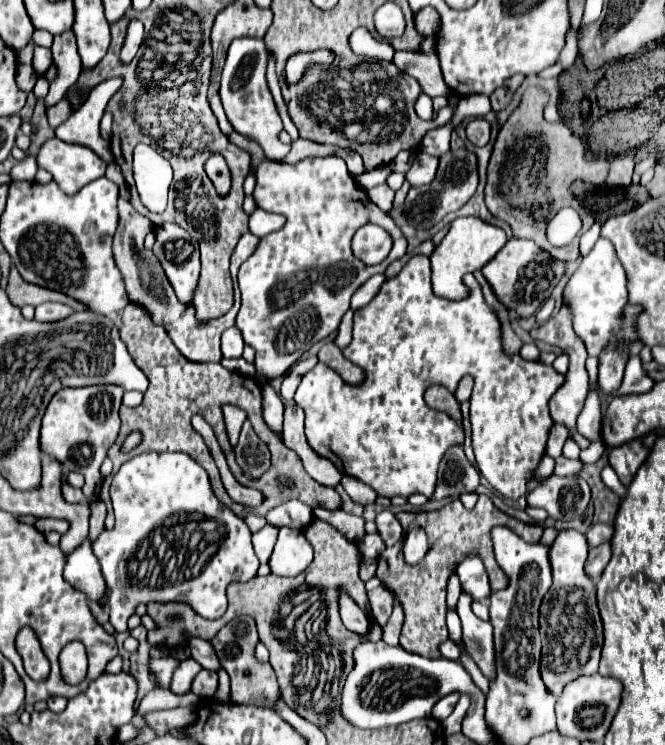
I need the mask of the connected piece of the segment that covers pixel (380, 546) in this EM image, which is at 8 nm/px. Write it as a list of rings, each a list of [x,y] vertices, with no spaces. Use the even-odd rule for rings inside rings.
[[[365,534],[365,540],[359,544],[359,548],[363,550],[365,558],[377,558],[385,550],[385,544],[383,544],[381,536],[377,536],[377,534]]]

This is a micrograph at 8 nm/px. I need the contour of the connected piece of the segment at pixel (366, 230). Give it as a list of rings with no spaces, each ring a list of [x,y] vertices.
[[[367,224],[355,232],[351,248],[361,262],[379,264],[391,250],[391,236],[383,228]]]

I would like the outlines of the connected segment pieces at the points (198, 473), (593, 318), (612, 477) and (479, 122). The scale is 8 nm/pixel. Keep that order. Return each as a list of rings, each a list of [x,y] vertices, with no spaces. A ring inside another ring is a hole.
[[[149,452],[125,462],[111,482],[111,502],[115,512],[115,528],[103,530],[93,542],[93,552],[101,564],[109,586],[111,624],[117,632],[127,630],[127,620],[139,602],[147,600],[189,602],[195,612],[207,620],[221,618],[228,607],[226,588],[229,582],[245,582],[257,574],[259,560],[251,546],[247,524],[225,508],[211,490],[207,472],[187,454],[181,452]]]
[[[603,238],[597,240],[593,250],[581,258],[579,268],[569,278],[563,290],[563,304],[569,308],[573,316],[573,330],[579,340],[585,344],[589,356],[599,356],[603,348],[613,338],[615,328],[621,326],[623,306],[627,304],[627,288],[625,288],[625,270],[617,260],[613,246]]]
[[[607,465],[603,468],[601,472],[601,479],[605,482],[605,486],[609,486],[619,498],[623,498],[625,496],[625,486],[619,482],[619,478],[617,478],[617,474],[611,470],[611,466]]]
[[[473,118],[473,120],[467,122],[465,132],[467,132],[467,140],[471,138],[471,142],[473,142],[473,138],[475,138],[475,142],[473,142],[475,146],[485,146],[485,144],[489,142],[491,126],[489,126],[489,122],[483,120],[483,118]],[[477,138],[481,138],[481,140],[477,140]]]

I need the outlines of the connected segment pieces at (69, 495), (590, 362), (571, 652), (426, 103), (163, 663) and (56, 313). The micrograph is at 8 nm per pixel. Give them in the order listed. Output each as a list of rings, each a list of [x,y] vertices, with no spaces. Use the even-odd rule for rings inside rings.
[[[63,478],[63,498],[65,498],[65,502],[83,502],[83,504],[91,502],[81,490],[71,488],[69,484],[65,484],[65,478]]]
[[[588,357],[586,360],[586,369],[589,372],[589,390],[597,388],[599,359],[597,357]]]
[[[571,528],[559,530],[557,538],[549,546],[553,584],[547,590],[539,608],[539,632],[543,638],[539,674],[543,682],[549,682],[549,692],[553,696],[559,696],[561,688],[567,682],[583,674],[595,674],[599,666],[603,628],[601,628],[601,618],[595,604],[595,584],[583,572],[587,552],[589,552],[589,546],[585,536]]]
[[[421,94],[415,102],[415,112],[421,120],[431,120],[433,118],[433,106],[431,106],[431,98],[427,94]]]
[[[167,654],[159,660],[151,660],[151,672],[155,674],[155,684],[161,688],[169,688],[171,682],[171,674],[173,670],[179,666],[177,658],[173,654]]]
[[[45,302],[45,304],[35,308],[35,318],[39,322],[59,322],[71,314],[73,314],[73,310],[69,306],[57,304],[57,302]]]

